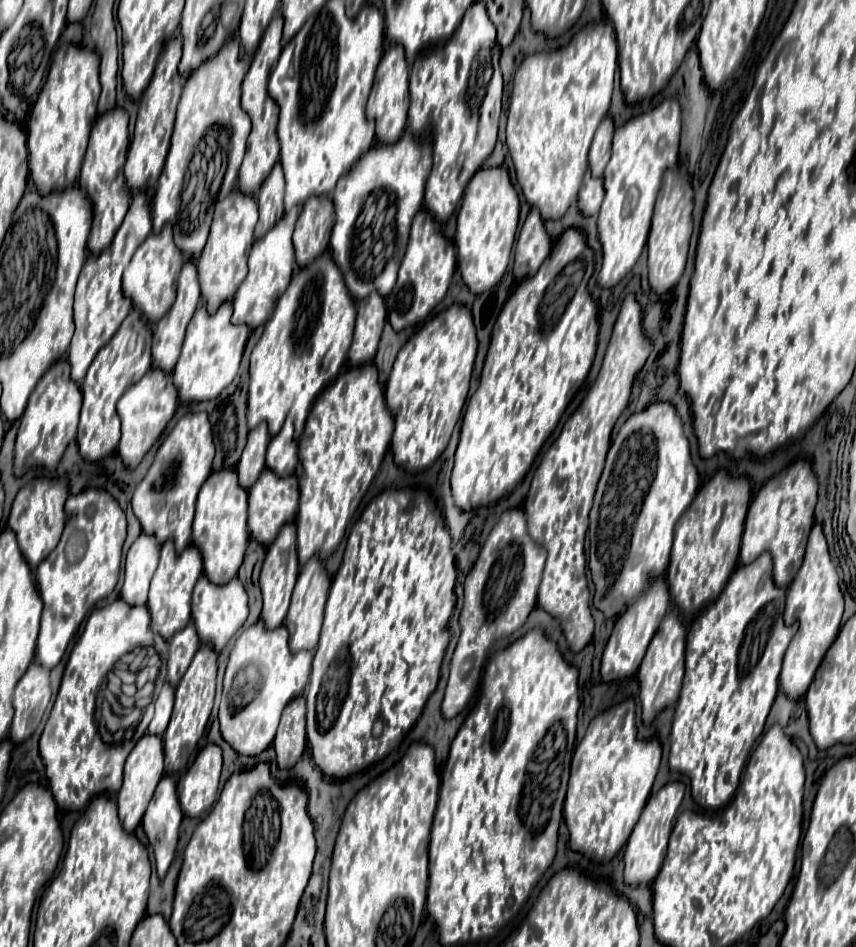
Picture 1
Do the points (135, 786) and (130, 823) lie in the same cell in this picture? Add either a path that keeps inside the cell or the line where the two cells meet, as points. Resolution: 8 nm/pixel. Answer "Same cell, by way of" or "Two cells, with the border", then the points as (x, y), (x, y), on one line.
Same cell, by way of (138, 808)

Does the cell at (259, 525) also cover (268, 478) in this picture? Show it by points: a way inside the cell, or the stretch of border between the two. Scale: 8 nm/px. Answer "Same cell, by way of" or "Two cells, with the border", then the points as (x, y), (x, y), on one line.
Same cell, by way of (255, 504)

